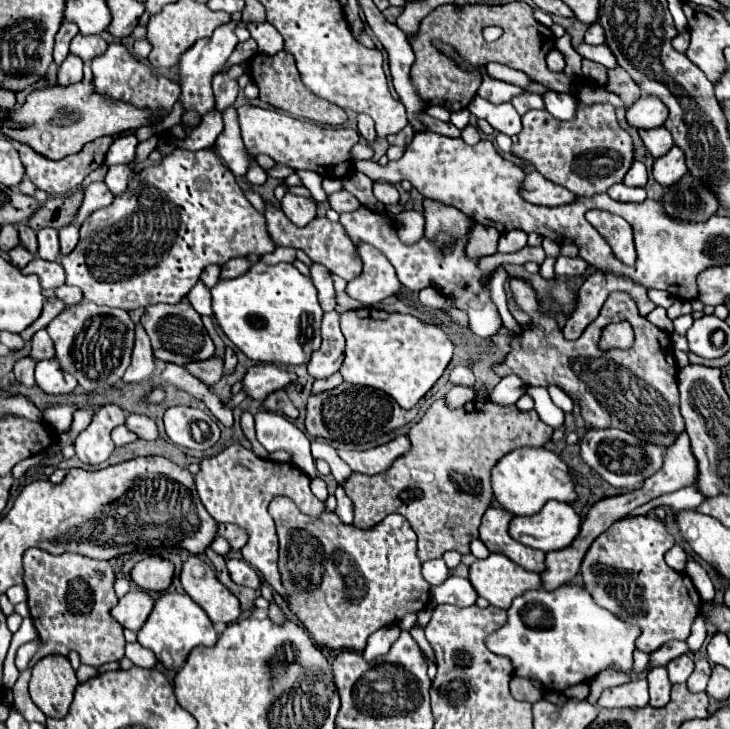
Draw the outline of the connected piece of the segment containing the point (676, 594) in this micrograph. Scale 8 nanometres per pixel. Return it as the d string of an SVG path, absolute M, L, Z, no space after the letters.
M654 515L622 517L594 539L582 561L588 593L618 619L640 627L636 647L644 653L652 653L672 639L684 641L702 605L690 577L666 565L664 553L670 545L674 545L672 535Z

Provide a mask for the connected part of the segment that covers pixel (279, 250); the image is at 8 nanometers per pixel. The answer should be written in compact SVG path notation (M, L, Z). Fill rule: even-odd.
M276 247L274 253L266 253L260 257L262 263L268 263L268 265L274 265L274 263L292 263L296 259L296 249L290 249L290 247Z

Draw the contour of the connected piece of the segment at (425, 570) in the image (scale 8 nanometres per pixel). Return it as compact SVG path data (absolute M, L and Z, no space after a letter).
M432 559L432 561L424 561L422 563L422 577L430 583L430 585L440 585L448 579L448 567L442 559Z

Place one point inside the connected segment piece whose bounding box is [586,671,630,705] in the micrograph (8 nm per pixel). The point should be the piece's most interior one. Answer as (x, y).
(605, 679)

